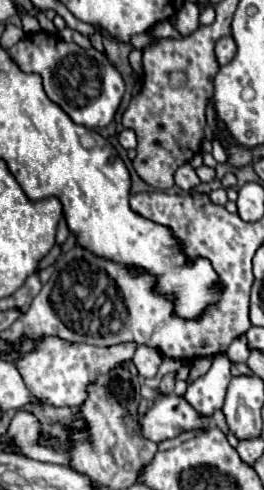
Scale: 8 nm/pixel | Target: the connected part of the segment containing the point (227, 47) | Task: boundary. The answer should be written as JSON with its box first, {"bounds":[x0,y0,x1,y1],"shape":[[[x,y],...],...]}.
{"bounds":[215,36,237,66],"shape":[[[223,36],[221,40],[217,40],[217,44],[215,44],[215,56],[217,56],[219,66],[225,66],[229,60],[233,60],[235,52],[237,52],[237,44],[235,44],[233,36]]]}

